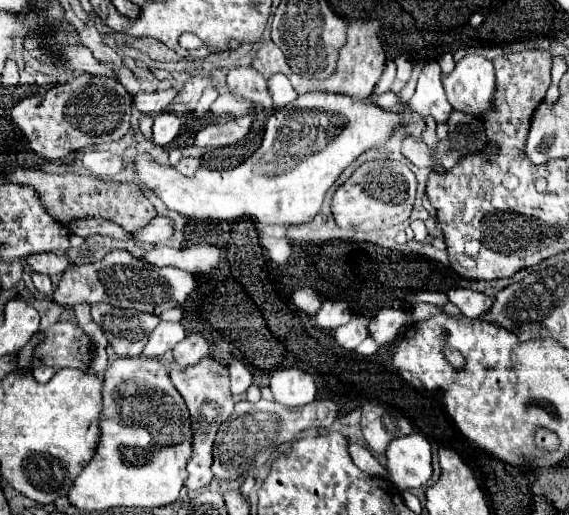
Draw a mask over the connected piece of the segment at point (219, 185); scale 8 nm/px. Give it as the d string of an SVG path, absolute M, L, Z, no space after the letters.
M429 61L427 67L423 69L417 91L407 103L407 109L403 113L393 113L377 103L367 99L353 99L349 95L335 95L335 93L303 93L299 95L293 103L277 109L269 121L265 123L263 131L263 141L261 147L239 167L229 169L229 171L211 171L211 169L199 169L193 177L181 175L175 167L171 165L159 165L149 153L137 153L129 165L133 167L139 183L143 183L153 195L157 195L171 211L181 213L183 217L199 219L199 221L235 221L241 217L249 217L259 223L279 223L279 225L293 225L293 223L309 223L321 209L323 197L327 189L335 183L335 179L351 165L359 155L369 151L371 147L385 145L387 139L393 137L399 129L407 127L405 113L415 113L421 119L433 117L435 123L447 123L453 109L441 89L441 79L439 79L439 65L437 61Z

